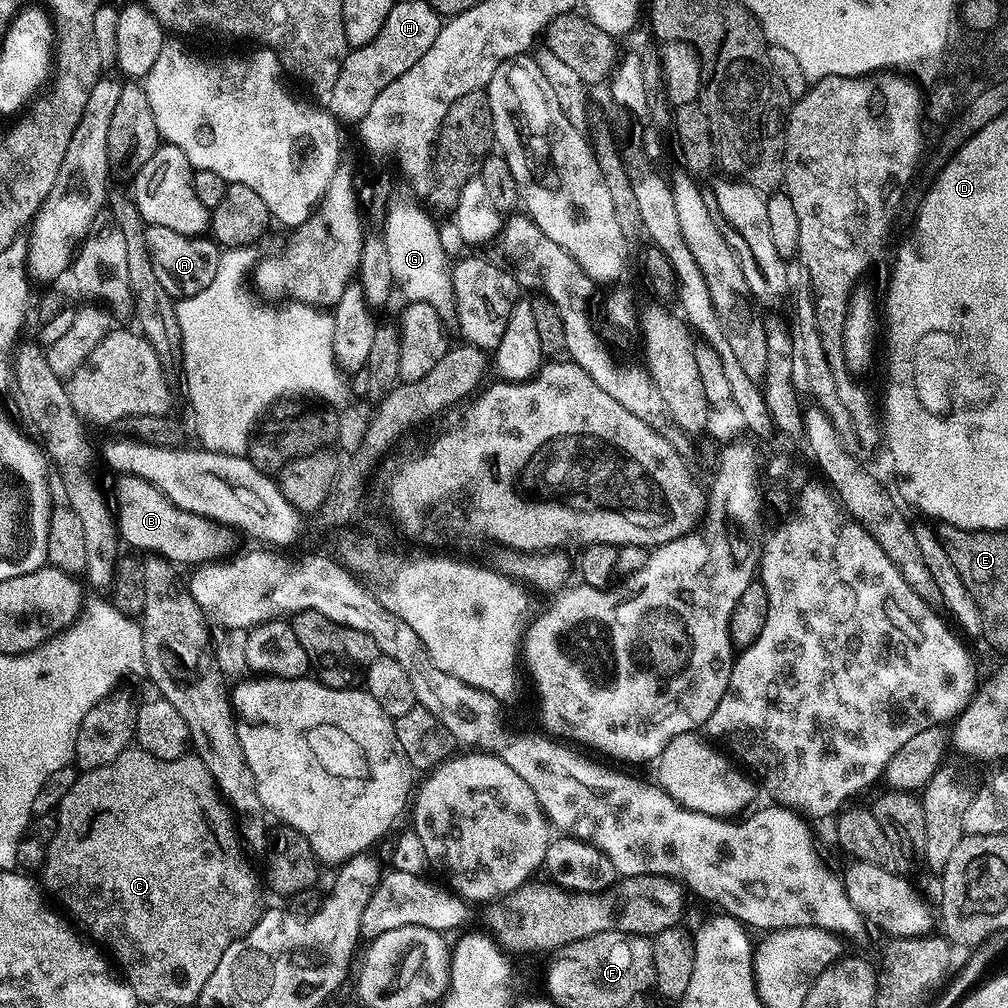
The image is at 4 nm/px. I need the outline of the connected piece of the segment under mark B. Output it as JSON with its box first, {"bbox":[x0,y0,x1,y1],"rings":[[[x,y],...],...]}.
{"bbox":[114,475,234,566],"rings":[[[121,475],[117,480],[114,515],[120,539],[127,547],[129,544],[132,548],[142,548],[148,552],[146,554],[155,554],[176,566],[199,566],[233,555],[234,549],[228,545],[228,539],[234,532],[228,525],[217,524],[174,506],[174,502],[167,500],[153,484],[141,477]]]}

